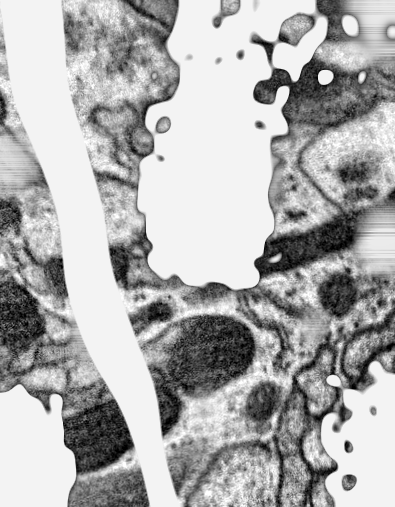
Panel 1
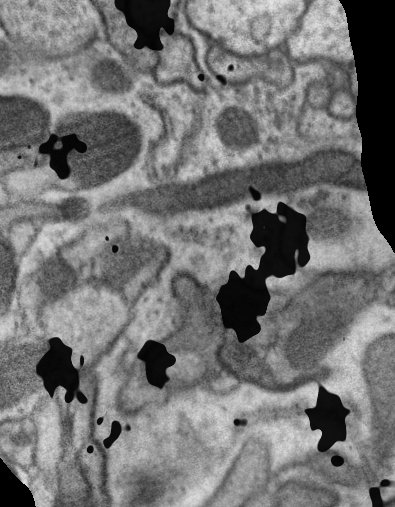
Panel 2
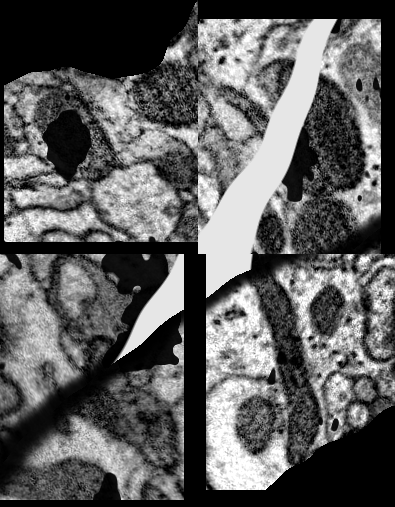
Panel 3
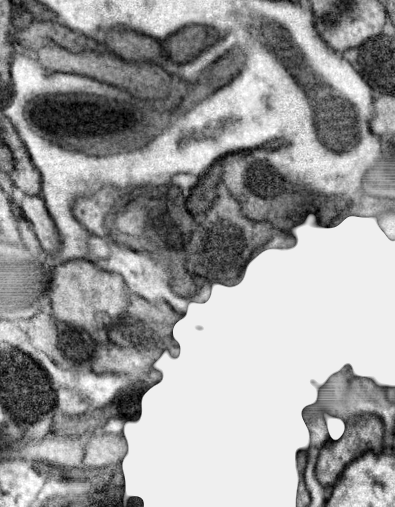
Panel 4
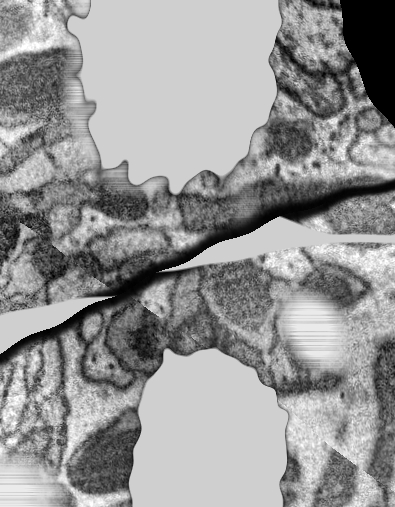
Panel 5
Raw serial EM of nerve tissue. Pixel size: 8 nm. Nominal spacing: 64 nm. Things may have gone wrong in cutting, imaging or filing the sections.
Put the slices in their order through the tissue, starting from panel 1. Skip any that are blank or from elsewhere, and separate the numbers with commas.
1, 2, 3, 4, 5

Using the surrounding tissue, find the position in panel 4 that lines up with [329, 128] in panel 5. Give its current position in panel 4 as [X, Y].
[358, 398]

